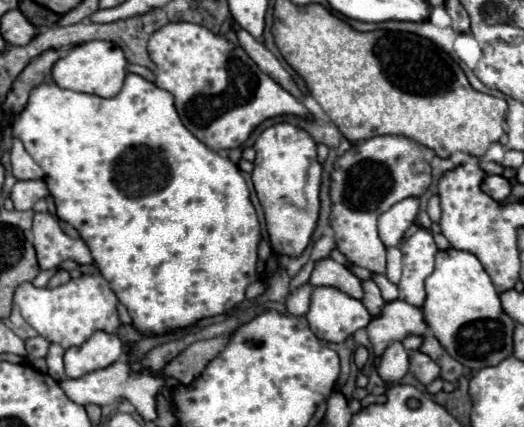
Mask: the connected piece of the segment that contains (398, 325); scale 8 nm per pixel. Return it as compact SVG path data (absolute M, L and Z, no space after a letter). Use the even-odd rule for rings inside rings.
M394 299L394 301L384 303L382 313L378 317L370 319L366 331L368 331L368 339L374 347L376 365L378 365L384 349L390 343L402 341L408 335L426 335L428 325L418 307L408 305L406 301Z

